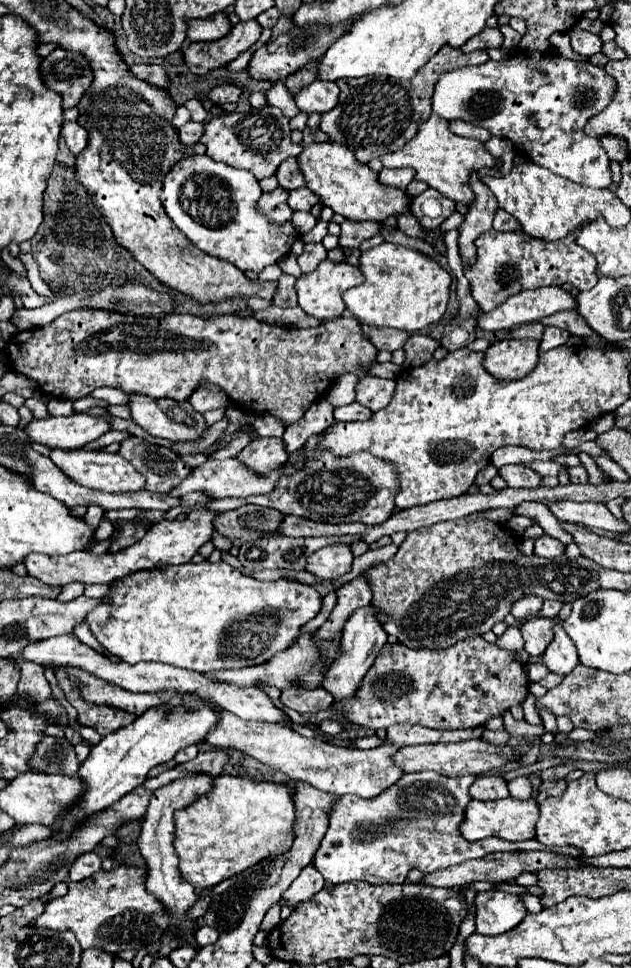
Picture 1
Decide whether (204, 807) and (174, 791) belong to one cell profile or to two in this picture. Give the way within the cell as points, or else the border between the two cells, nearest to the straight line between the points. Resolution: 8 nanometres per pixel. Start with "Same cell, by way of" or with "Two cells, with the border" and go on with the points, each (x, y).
Two cells, with the border (176, 854), (173, 846), (175, 833), (174, 813), (178, 809), (191, 805), (196, 799), (199, 799), (202, 795), (215, 788), (215, 776)

